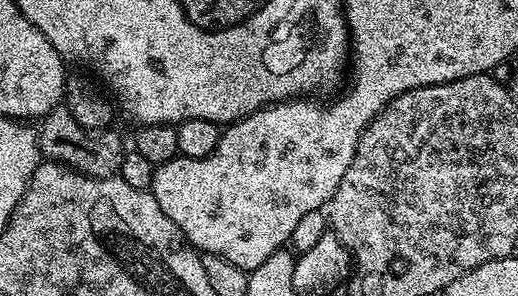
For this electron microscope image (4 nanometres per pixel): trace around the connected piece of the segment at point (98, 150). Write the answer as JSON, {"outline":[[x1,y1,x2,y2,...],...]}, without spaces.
{"outline":[[66,105,54,107,40,120,38,150,51,163,64,163,79,171,81,175,91,175,97,179,113,179,118,175,124,146,113,129,102,129,91,133,83,128]]}

